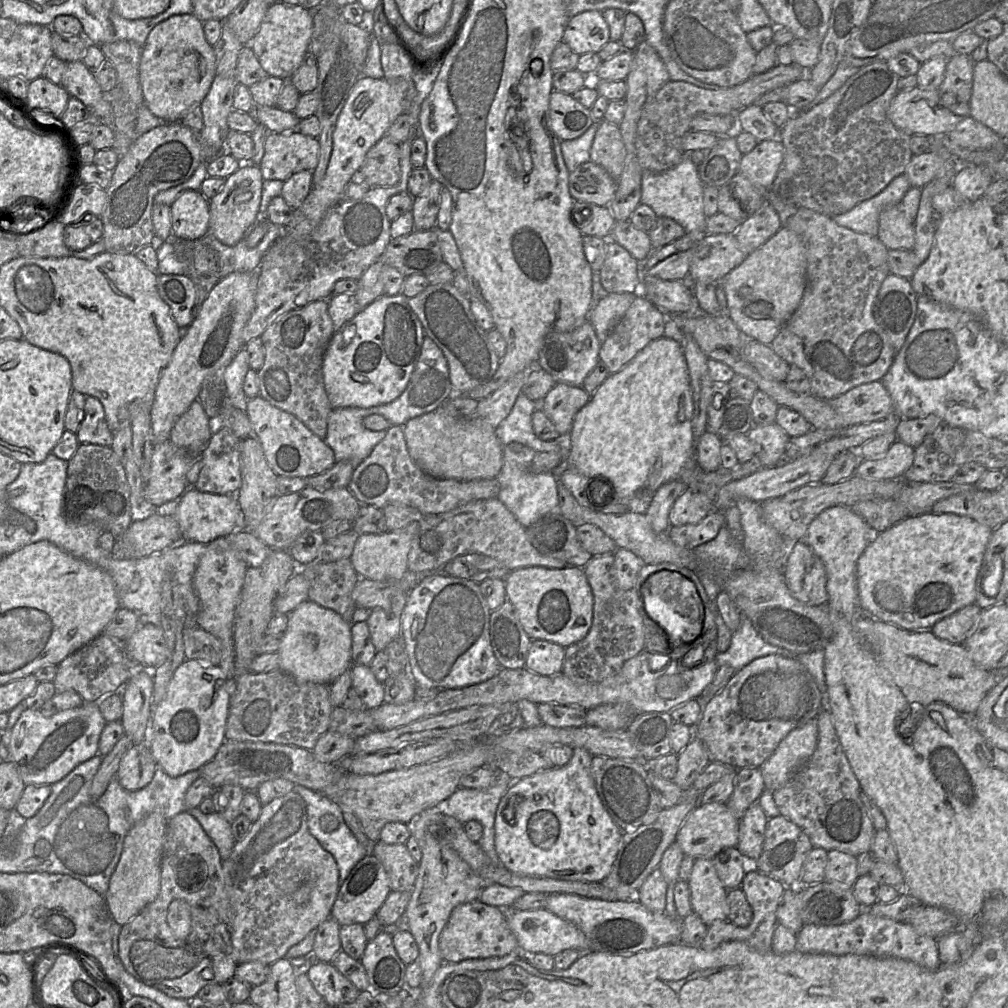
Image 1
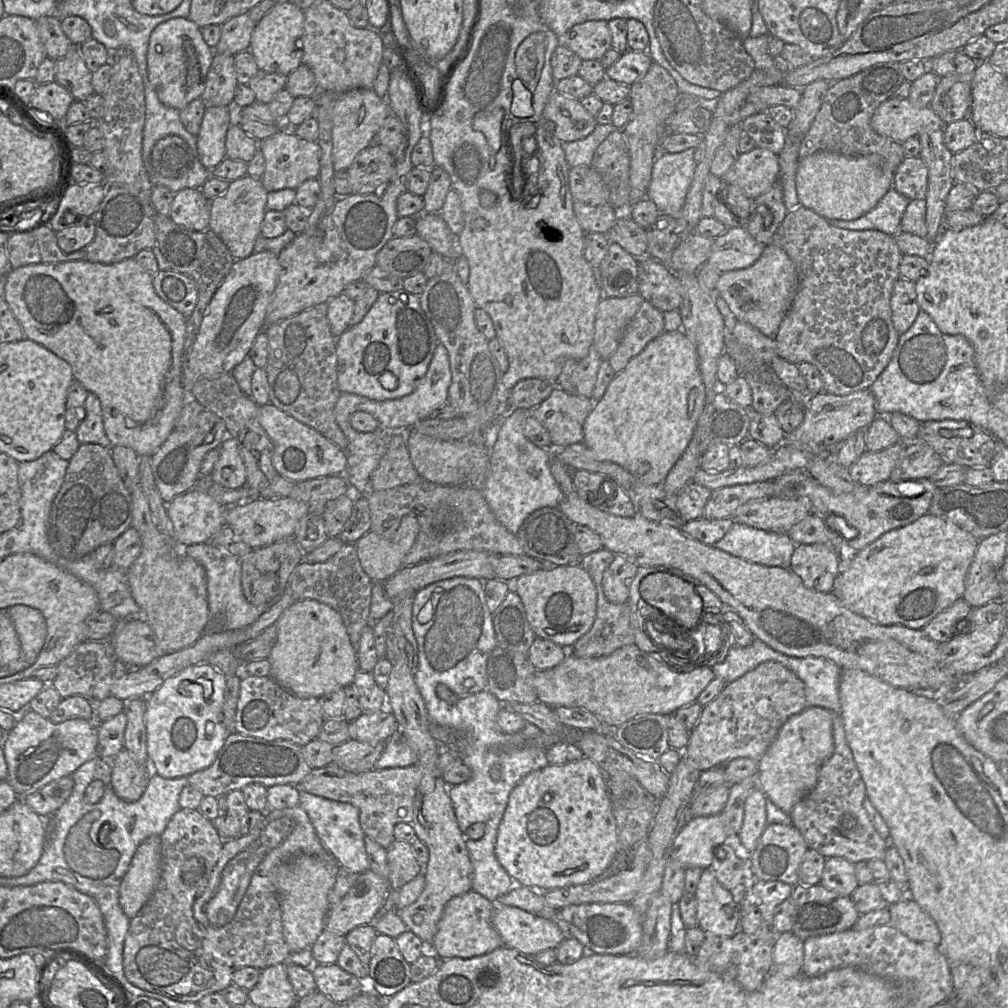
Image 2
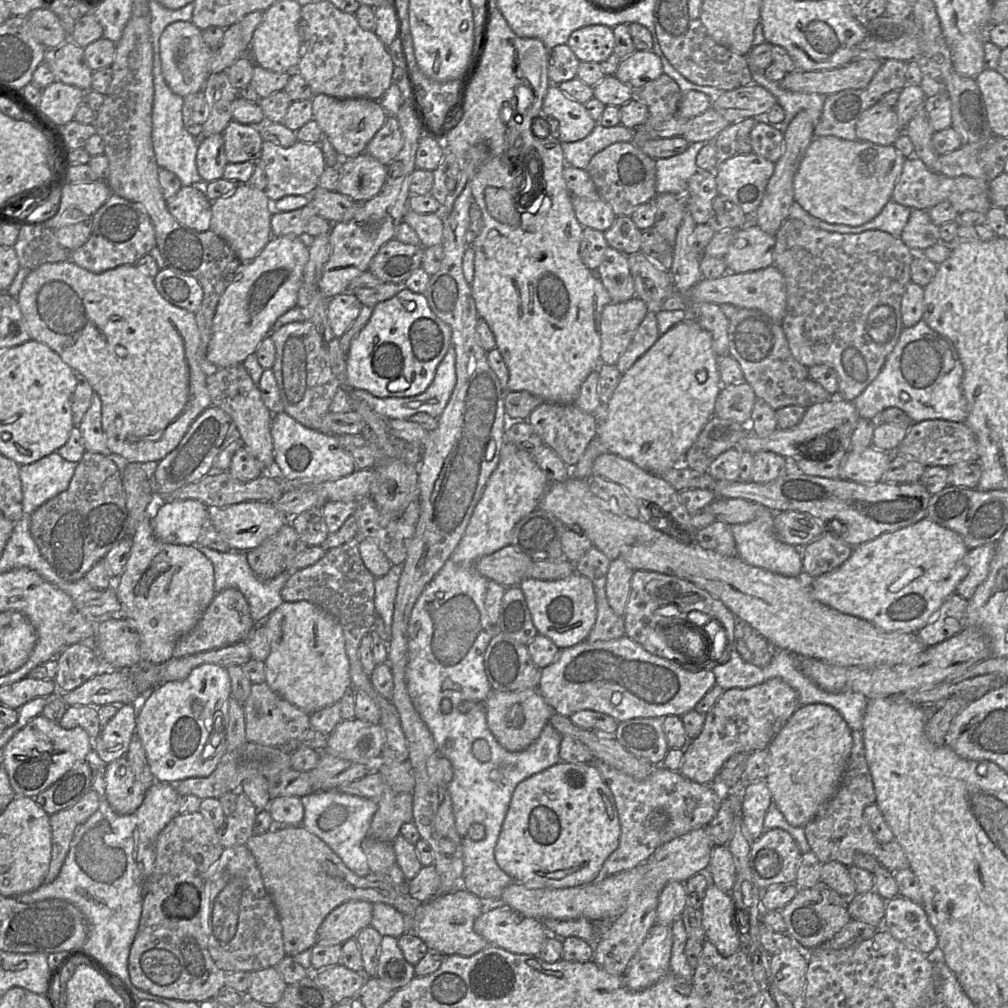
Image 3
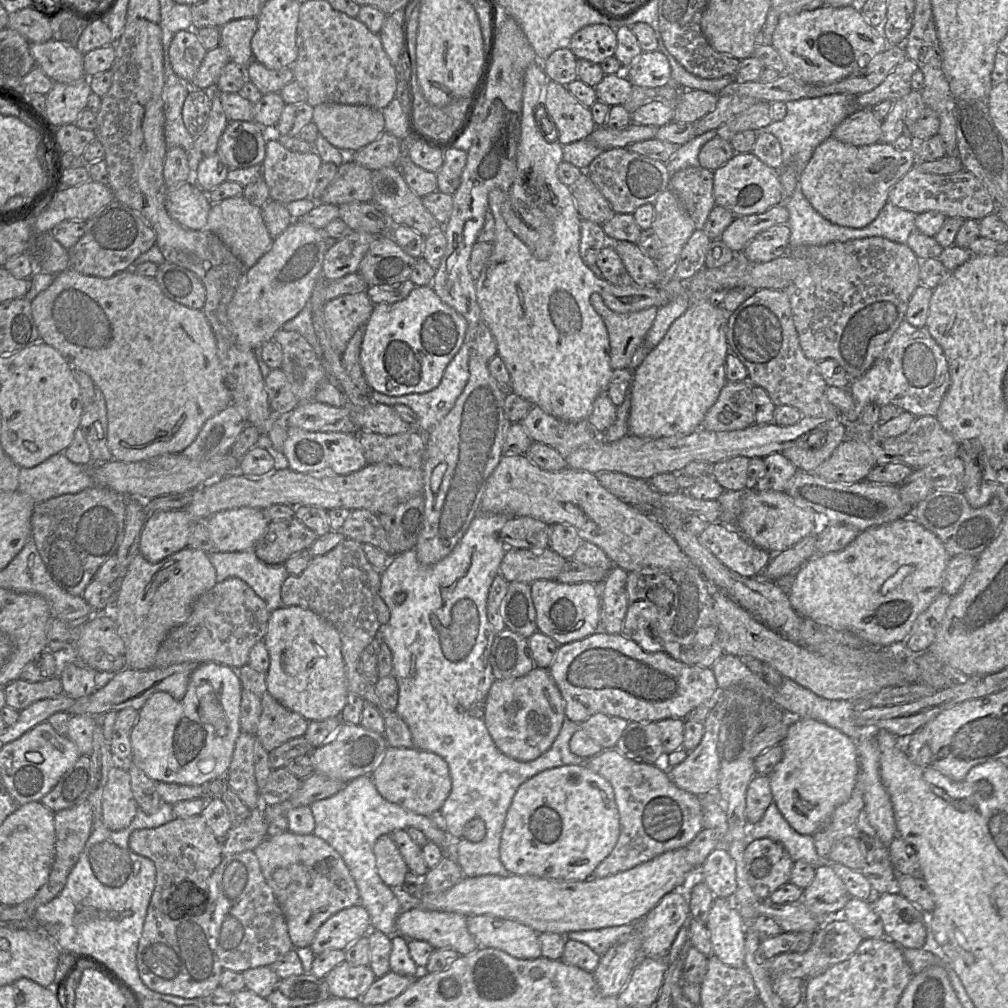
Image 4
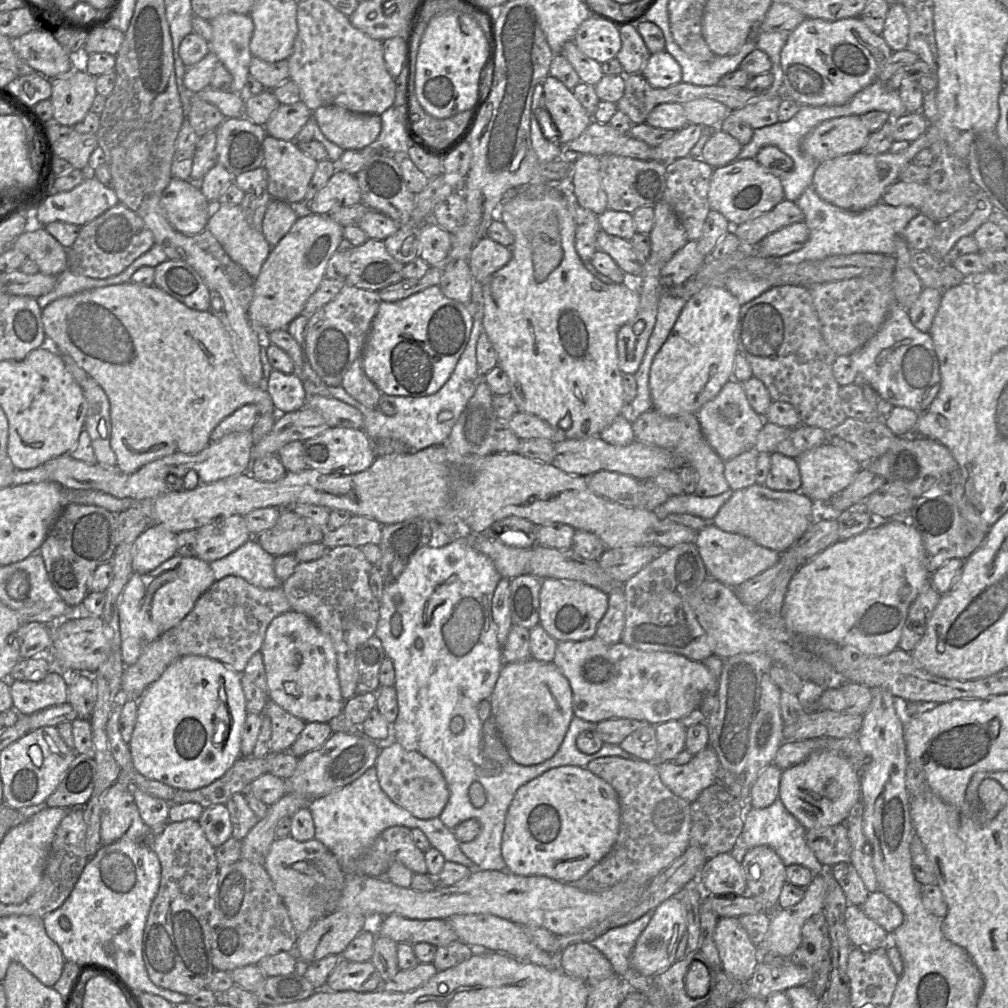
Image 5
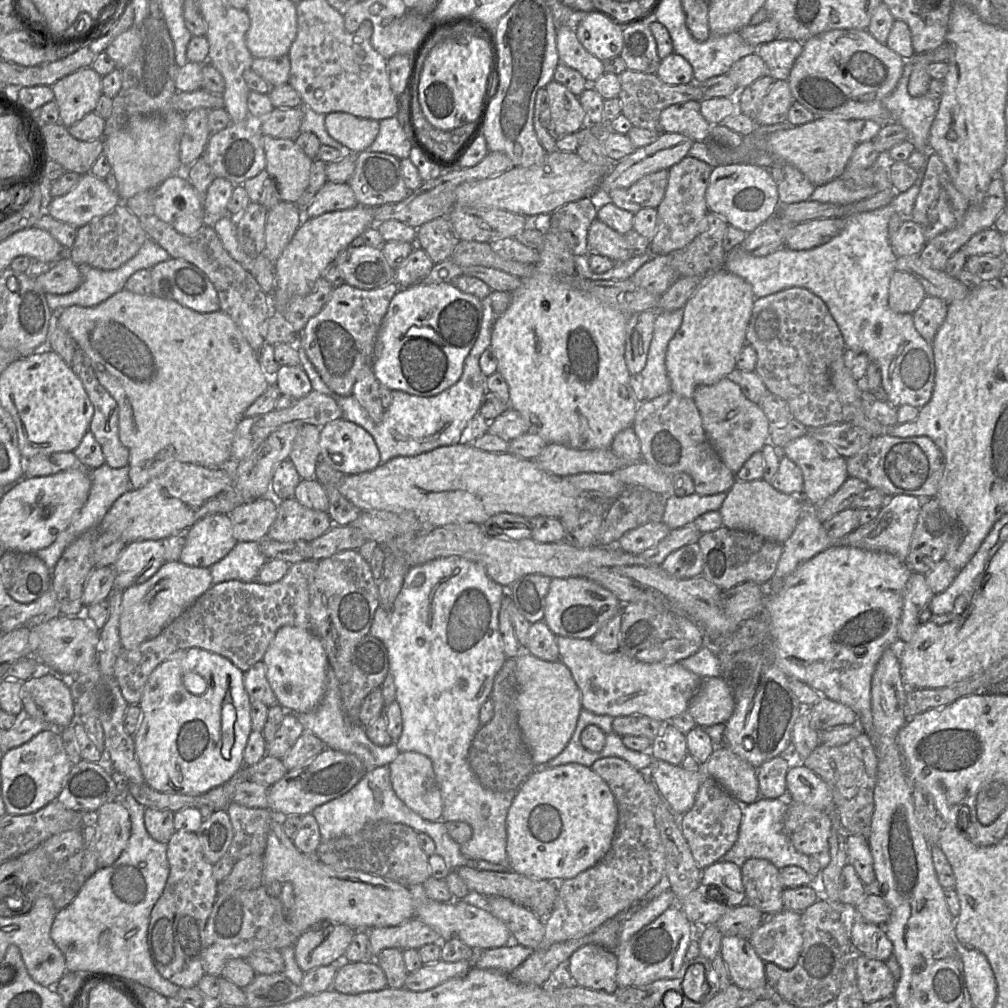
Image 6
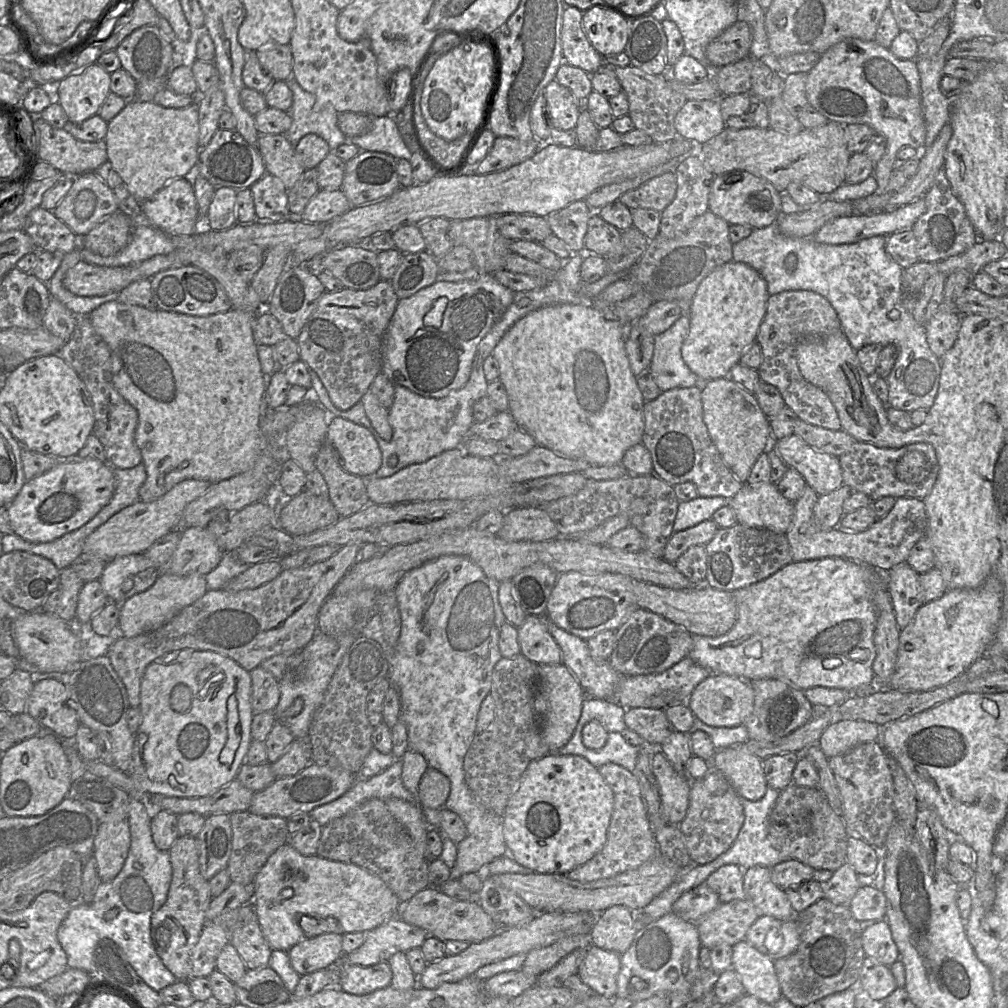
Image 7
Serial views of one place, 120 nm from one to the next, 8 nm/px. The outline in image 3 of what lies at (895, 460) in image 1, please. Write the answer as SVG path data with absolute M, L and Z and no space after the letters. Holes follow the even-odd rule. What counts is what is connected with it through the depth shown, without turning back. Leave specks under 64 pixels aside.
M870 446L861 451L849 450L841 466L840 478L862 484L880 482L893 453Z

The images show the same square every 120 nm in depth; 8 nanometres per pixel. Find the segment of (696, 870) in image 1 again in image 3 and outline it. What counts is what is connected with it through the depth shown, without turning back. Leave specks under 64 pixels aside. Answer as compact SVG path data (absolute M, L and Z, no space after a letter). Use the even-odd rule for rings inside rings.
M710 884L701 908L702 926L706 939L723 957L729 957L740 949L735 910L731 895Z

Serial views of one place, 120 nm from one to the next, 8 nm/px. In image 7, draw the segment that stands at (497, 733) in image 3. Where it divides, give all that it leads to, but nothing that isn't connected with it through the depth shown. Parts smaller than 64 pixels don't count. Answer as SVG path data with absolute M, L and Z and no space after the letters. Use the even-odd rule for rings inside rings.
M564 663L540 664L538 674L535 711L539 716L541 732L550 752L559 752L572 738L582 714L584 700L588 696Z

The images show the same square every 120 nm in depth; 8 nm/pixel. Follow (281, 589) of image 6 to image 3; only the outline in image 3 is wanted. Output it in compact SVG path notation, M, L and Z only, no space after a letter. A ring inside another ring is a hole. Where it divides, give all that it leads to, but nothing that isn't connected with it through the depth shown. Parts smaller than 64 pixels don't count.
M227 588L215 594L196 626L176 642L173 657L180 658L246 641L254 628L255 622L245 596L235 588Z

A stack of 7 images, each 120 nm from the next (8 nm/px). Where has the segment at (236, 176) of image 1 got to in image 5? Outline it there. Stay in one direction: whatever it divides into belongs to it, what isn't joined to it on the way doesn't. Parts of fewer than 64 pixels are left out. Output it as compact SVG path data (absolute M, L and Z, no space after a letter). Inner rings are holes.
M211 203L214 210L208 220L207 229L215 236L228 256L255 279L273 247L266 241L262 231L255 230L248 224L240 205Z

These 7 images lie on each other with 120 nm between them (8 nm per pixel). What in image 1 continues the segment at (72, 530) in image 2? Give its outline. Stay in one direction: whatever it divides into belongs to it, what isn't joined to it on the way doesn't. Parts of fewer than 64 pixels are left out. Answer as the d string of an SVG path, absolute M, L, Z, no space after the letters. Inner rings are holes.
M81 443L67 462L65 516L73 523L93 524L119 538L133 522L130 486L122 460L110 446Z

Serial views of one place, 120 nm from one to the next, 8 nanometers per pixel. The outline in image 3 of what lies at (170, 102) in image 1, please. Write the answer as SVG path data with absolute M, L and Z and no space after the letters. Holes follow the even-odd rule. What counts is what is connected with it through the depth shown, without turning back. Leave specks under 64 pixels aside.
M176 21L169 24L160 36L160 59L163 78L171 91L186 97L203 91L209 76L212 48L204 41L202 30L192 21Z

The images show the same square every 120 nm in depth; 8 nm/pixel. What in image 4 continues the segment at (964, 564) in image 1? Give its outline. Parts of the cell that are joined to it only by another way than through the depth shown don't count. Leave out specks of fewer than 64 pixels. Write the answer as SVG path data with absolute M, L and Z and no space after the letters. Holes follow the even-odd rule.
M906 517L892 522L872 526L860 532L855 540L838 552L815 555L802 565L795 573L787 588L788 599L792 608L801 616L809 618L816 623L831 627L836 630L849 630L857 634L864 641L876 648L899 648L908 637L917 617L925 611L933 600L943 592L943 573L950 560L941 541L935 534L926 529L916 520Z

